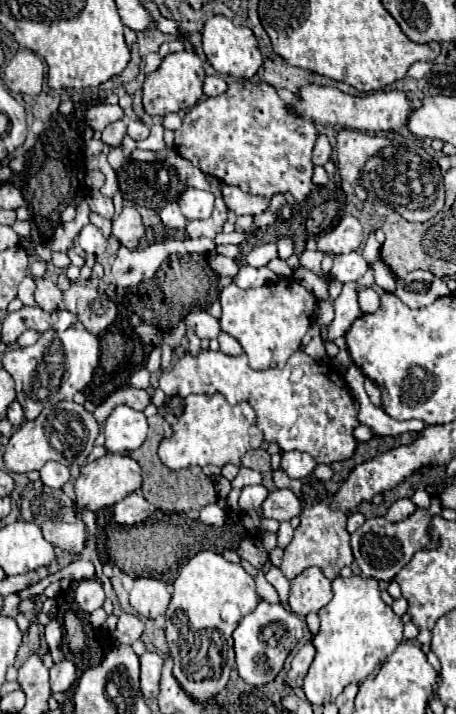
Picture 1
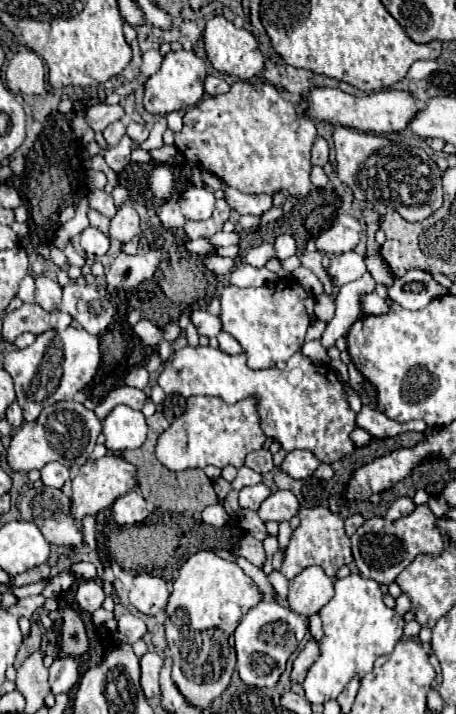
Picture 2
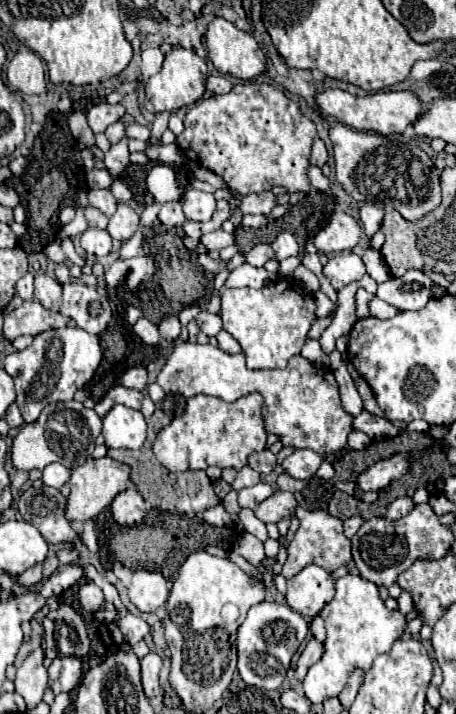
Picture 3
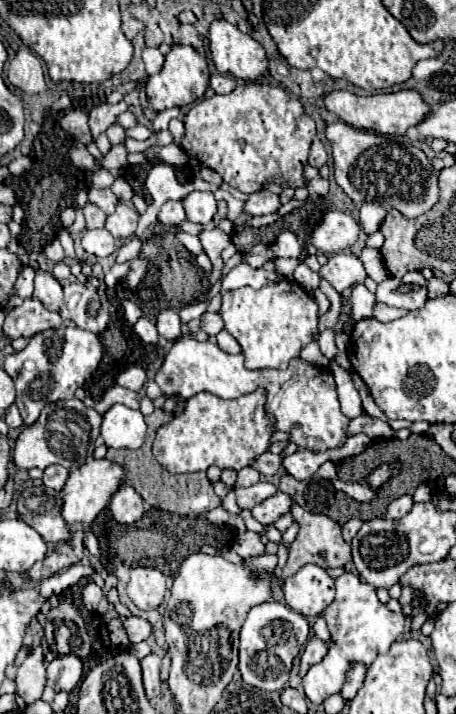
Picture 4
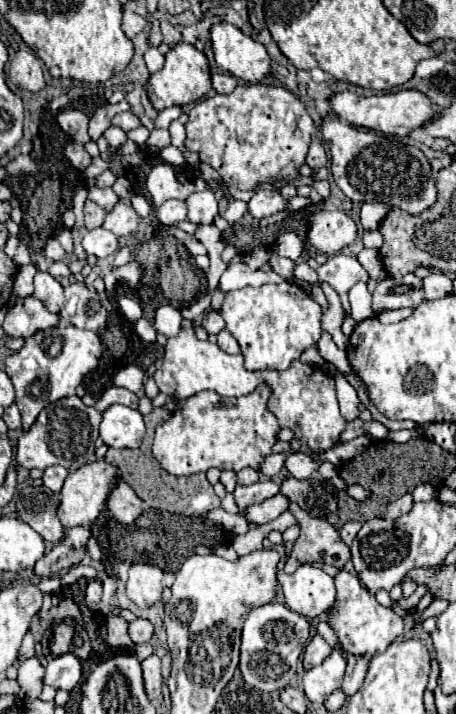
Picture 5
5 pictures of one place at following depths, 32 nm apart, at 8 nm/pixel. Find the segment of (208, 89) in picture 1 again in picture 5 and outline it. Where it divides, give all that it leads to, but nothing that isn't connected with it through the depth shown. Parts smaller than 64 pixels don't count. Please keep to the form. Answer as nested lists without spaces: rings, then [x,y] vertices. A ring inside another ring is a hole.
[[[214,74],[212,76],[212,86],[218,94],[230,94],[236,88],[238,80],[232,74]]]

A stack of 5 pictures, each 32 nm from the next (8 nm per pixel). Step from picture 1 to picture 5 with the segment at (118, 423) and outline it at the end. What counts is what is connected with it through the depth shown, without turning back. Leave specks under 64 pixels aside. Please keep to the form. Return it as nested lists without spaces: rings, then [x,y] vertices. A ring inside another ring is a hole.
[[[112,404],[104,410],[100,438],[110,448],[138,448],[144,436],[144,422],[138,410],[122,404]]]

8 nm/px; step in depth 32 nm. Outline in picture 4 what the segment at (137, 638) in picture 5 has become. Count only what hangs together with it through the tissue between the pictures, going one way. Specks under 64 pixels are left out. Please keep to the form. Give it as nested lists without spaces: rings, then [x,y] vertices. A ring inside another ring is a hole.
[[[136,616],[126,618],[124,620],[124,628],[126,628],[126,634],[128,634],[132,644],[138,644],[138,642],[146,640],[152,634],[152,624],[148,620],[136,618]]]

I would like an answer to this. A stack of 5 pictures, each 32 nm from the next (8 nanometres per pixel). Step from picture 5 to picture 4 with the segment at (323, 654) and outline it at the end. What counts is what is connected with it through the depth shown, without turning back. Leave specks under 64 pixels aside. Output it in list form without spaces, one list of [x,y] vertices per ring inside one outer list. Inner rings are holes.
[[[314,636],[308,644],[306,644],[306,650],[300,658],[300,676],[304,676],[308,672],[310,666],[318,664],[324,656],[328,654],[328,644],[322,642],[318,636]]]

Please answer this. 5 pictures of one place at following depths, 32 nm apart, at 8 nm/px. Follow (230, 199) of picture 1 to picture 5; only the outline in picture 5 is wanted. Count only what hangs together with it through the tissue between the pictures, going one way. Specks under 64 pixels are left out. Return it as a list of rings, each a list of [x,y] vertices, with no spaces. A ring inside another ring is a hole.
[[[260,190],[248,202],[248,212],[254,218],[270,218],[286,208],[286,200],[282,198],[280,190]]]

